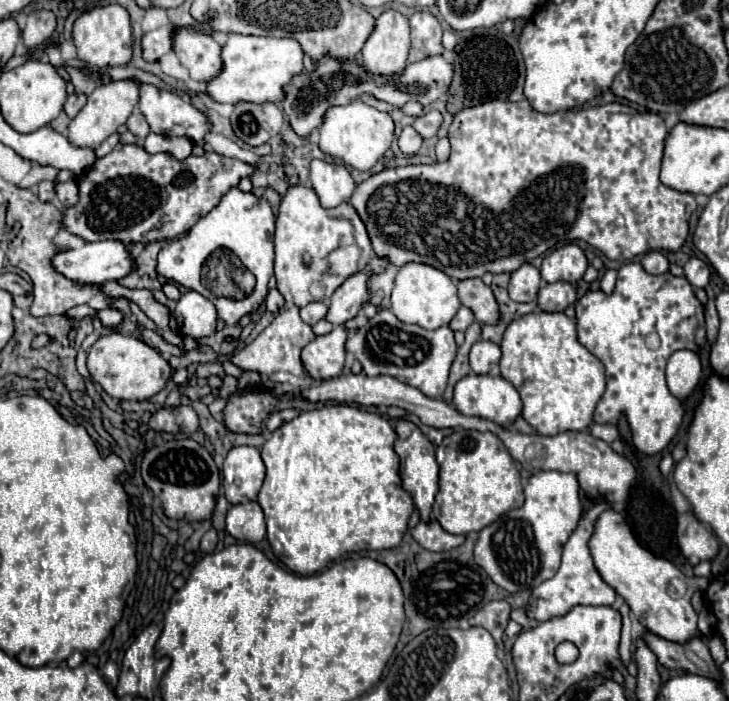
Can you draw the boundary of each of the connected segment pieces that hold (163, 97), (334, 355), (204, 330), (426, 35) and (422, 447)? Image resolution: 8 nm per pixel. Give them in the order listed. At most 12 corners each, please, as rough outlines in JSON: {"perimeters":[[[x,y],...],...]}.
{"perimeters":[[[140,84],[150,130],[200,142],[208,118],[174,90]],[[346,328],[316,336],[302,350],[314,380],[340,376]],[[190,290],[174,316],[184,336],[198,340],[216,332],[216,308]],[[430,12],[410,16],[410,62],[444,54],[442,26]],[[412,422],[396,424],[402,488],[430,522],[438,492],[434,444]]]}

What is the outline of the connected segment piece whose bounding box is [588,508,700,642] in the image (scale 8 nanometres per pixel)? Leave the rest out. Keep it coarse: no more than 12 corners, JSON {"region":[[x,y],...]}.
{"region":[[614,508],[588,548],[604,582],[646,630],[700,636],[700,590],[652,556]]}

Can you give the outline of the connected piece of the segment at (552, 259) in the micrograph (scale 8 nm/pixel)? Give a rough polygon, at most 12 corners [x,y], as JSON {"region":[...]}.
{"region":[[567,243],[544,258],[546,282],[578,282],[588,268],[580,246]]}

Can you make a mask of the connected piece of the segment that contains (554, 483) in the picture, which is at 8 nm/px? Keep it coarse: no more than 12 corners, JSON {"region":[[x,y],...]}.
{"region":[[572,472],[530,476],[474,560],[506,592],[552,578],[580,520]]}

